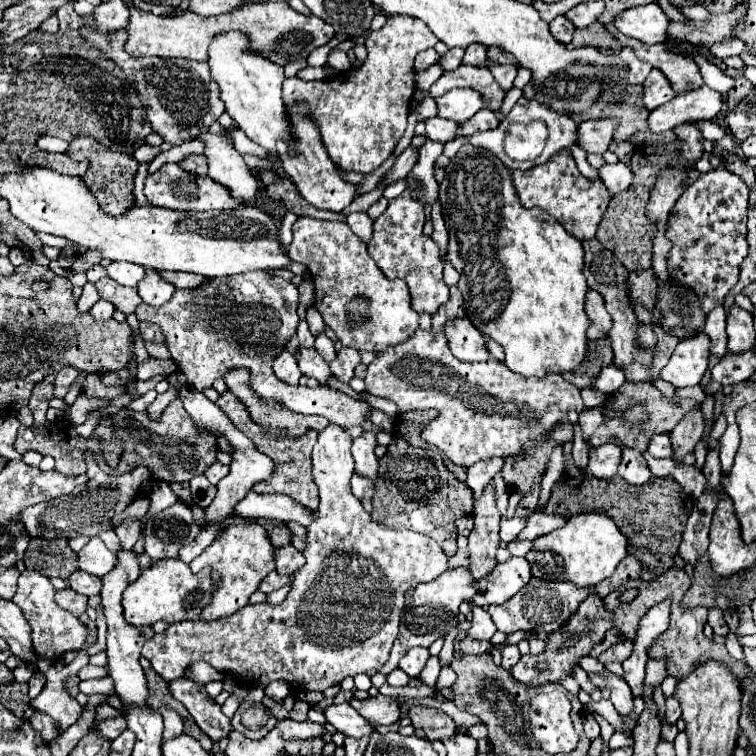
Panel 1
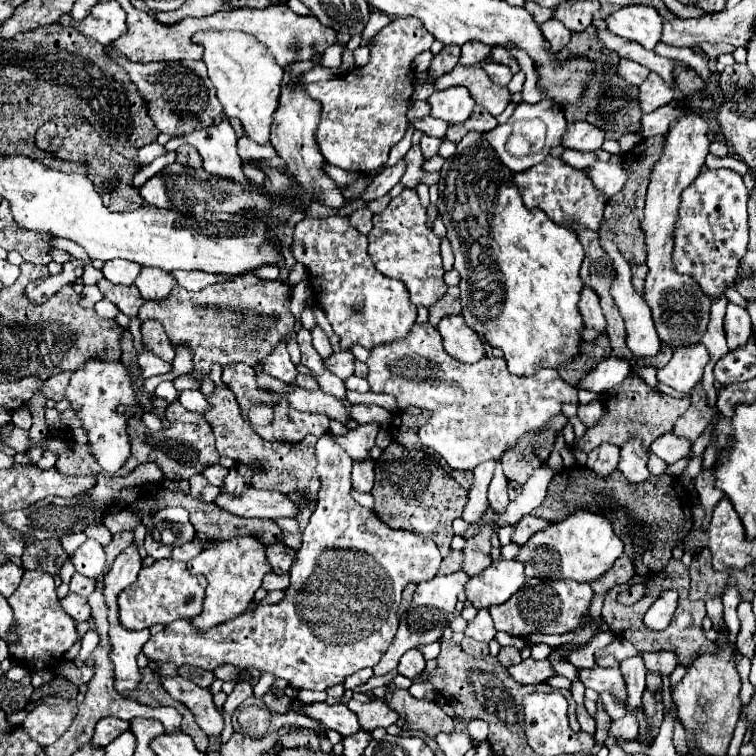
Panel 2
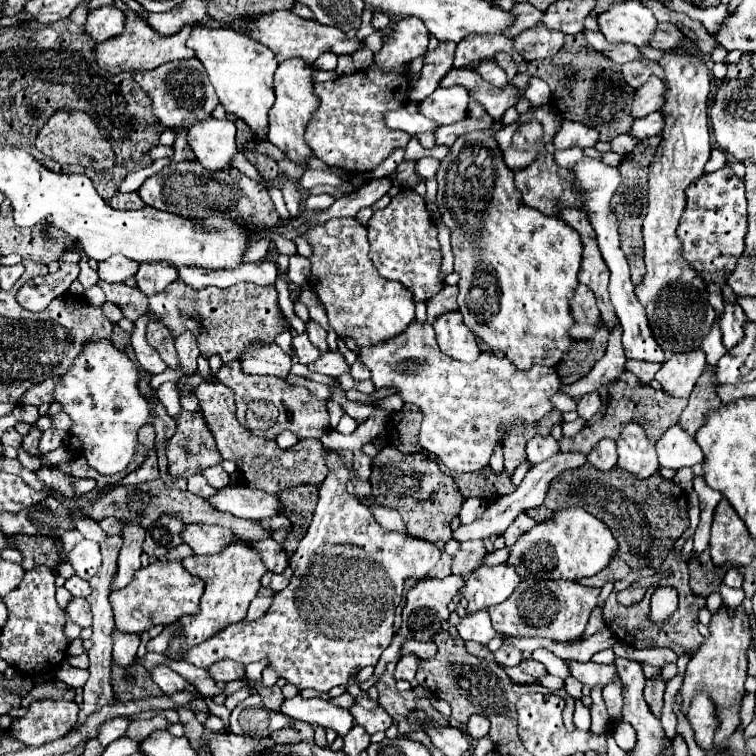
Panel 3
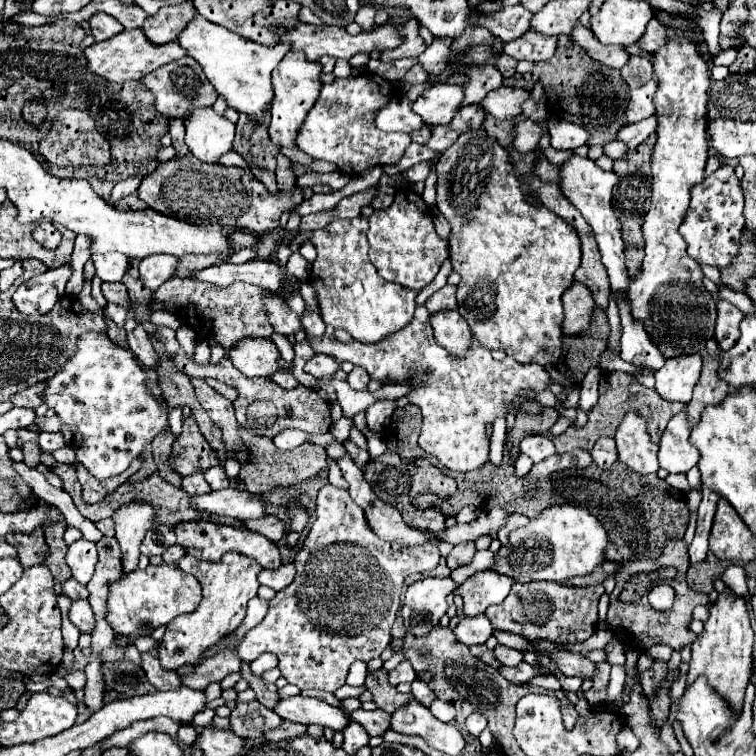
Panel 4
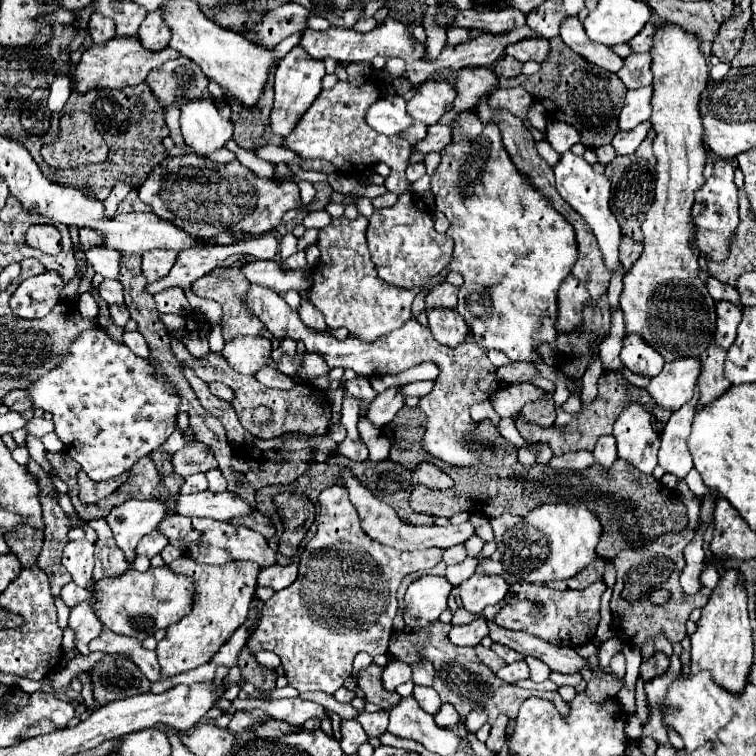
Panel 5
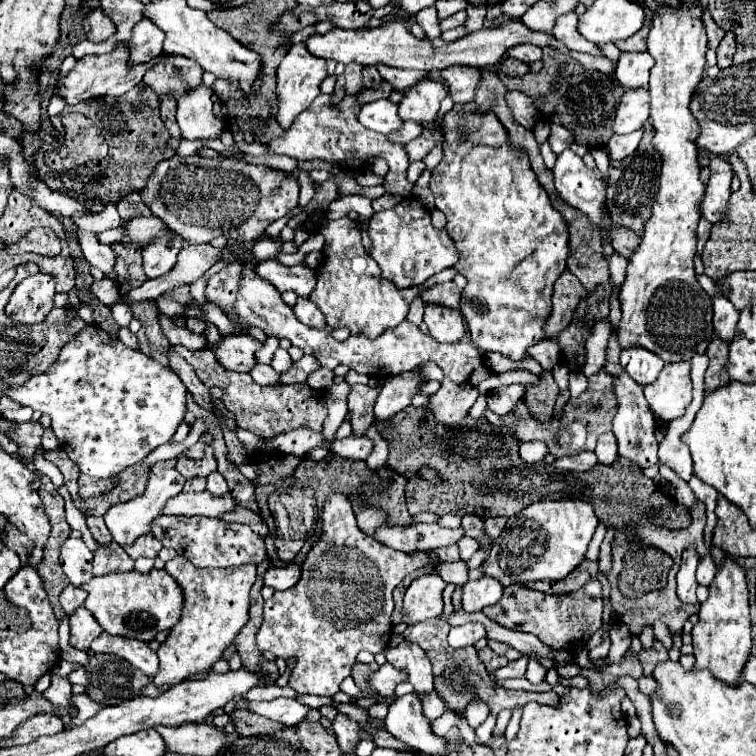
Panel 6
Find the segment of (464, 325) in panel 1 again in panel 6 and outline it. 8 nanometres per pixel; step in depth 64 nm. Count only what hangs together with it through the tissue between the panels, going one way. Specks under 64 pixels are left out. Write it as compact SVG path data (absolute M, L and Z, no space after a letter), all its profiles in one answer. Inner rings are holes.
M430 306L424 310L424 324L436 342L458 342L466 336L466 326L460 310L448 306Z

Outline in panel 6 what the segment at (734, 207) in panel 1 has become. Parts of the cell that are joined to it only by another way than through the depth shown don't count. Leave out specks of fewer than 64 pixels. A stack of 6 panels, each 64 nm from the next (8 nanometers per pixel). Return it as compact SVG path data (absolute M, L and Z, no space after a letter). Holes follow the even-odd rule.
M712 156L710 158L710 182L706 188L706 196L702 200L702 218L708 222L718 222L726 218L726 206L730 198L730 180L732 180L732 166L726 158Z

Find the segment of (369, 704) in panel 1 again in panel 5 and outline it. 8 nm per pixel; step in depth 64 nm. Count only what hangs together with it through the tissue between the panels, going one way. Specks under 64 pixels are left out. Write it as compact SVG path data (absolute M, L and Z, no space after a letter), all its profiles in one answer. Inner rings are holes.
M380 710L376 714L368 714L368 712L362 712L356 716L356 720L362 724L362 728L366 730L368 736L380 736L386 732L386 726L388 726L388 712Z

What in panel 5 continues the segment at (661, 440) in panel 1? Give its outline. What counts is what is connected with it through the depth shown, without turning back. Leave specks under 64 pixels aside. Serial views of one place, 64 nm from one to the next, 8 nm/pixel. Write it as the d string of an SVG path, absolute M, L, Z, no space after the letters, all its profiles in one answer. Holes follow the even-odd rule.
M696 386L696 394L692 402L688 402L678 412L674 412L660 434L662 446L658 452L658 464L666 472L678 478L686 478L686 474L692 470L692 454L688 450L686 438L690 434L696 404L698 404L698 386Z

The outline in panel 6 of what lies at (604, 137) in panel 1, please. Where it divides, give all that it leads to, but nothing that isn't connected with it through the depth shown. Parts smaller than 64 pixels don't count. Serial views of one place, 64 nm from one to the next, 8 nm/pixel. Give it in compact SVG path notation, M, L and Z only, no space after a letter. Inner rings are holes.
M552 124L552 130L550 130L550 136L548 136L548 144L552 148L552 152L558 156L560 152L564 152L570 144L574 142L570 130L566 130L564 126L558 126L558 124Z

